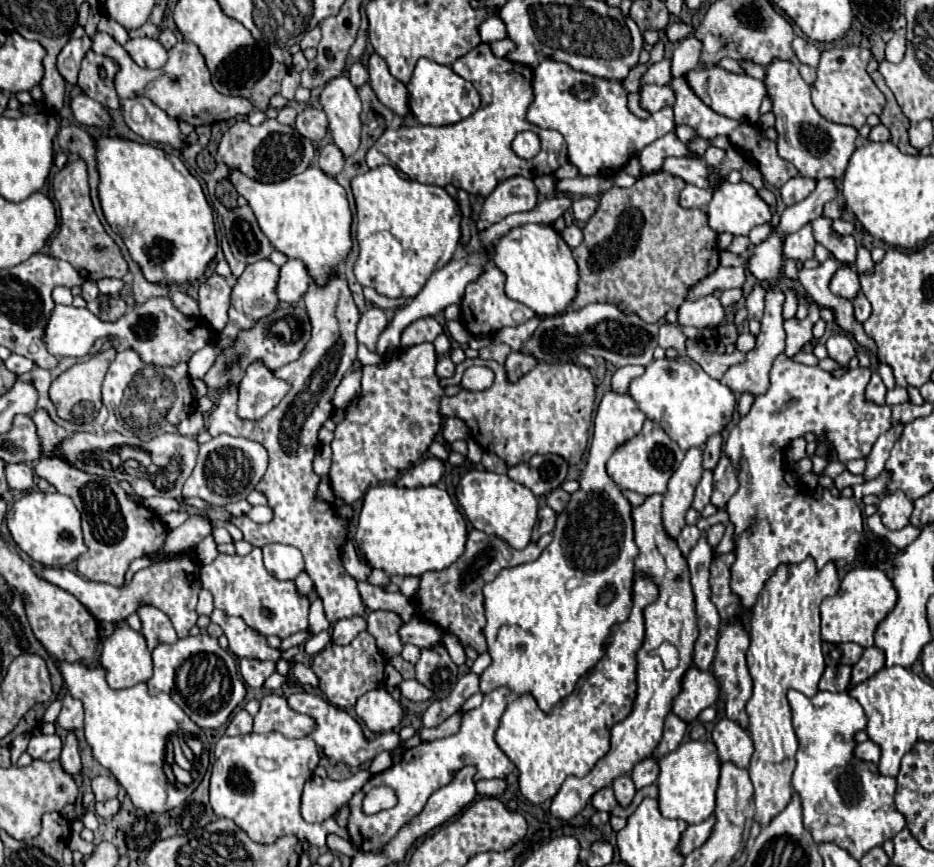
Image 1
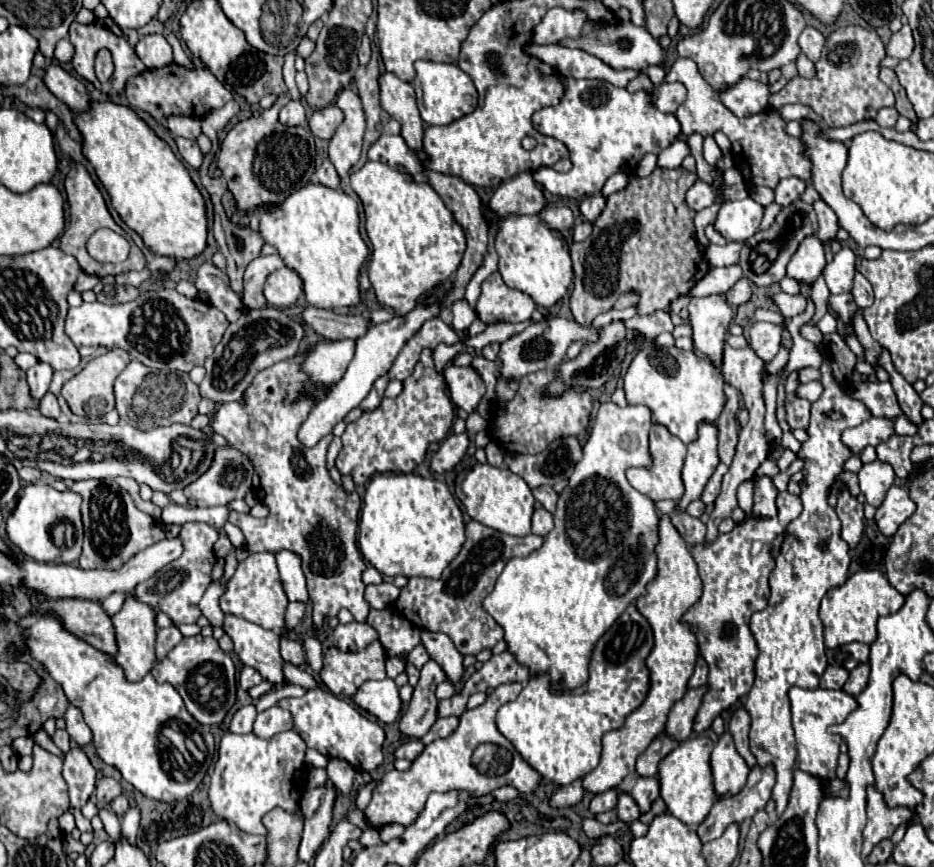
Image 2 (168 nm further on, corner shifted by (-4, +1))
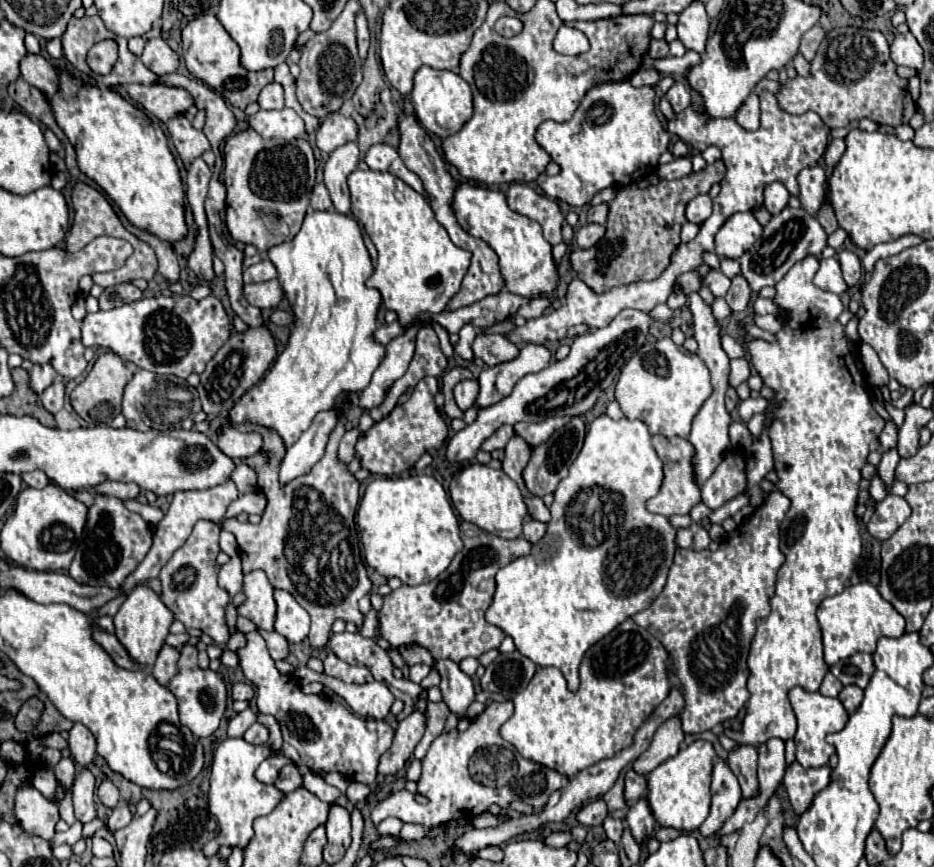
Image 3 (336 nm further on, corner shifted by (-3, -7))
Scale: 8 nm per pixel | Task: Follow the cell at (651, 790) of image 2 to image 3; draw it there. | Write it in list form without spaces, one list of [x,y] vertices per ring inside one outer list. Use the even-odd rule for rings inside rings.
[[[639,799],[635,805],[631,805],[625,821],[627,821],[627,827],[631,829],[631,835],[635,837],[635,841],[639,841],[639,845],[653,835],[655,825],[657,825],[645,799]]]

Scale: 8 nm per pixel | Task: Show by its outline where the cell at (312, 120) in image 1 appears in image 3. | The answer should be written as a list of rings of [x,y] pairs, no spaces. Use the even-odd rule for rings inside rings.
[[[331,113],[317,129],[317,147],[325,153],[335,151],[347,141],[357,141],[357,125],[341,113]]]

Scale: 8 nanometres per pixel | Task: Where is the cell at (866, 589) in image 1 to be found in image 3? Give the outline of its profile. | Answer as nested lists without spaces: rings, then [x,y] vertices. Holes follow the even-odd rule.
[[[867,581],[851,585],[835,597],[827,597],[817,609],[817,619],[823,631],[825,663],[829,667],[855,653],[873,653],[881,637],[901,637],[905,633],[905,619],[879,595],[877,587]]]

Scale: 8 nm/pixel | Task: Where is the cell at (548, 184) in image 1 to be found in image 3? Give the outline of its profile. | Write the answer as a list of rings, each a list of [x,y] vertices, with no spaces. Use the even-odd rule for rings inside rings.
[[[611,81],[593,87],[571,121],[543,121],[535,135],[537,143],[561,167],[555,177],[541,175],[537,185],[551,197],[573,207],[583,207],[607,187],[625,187],[657,167],[671,135],[657,117],[653,87],[635,89],[629,81]]]

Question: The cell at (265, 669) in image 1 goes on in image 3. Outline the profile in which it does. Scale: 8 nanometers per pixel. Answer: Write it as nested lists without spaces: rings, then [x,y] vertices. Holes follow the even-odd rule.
[[[235,683],[233,685],[233,689],[231,689],[231,695],[233,695],[233,699],[253,699],[253,695],[255,695],[255,691],[253,691],[253,687],[249,685],[249,683]]]

